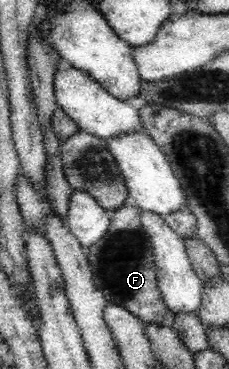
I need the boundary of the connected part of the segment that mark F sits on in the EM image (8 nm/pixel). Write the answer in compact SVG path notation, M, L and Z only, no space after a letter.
M127 204L113 211L107 233L86 250L90 269L108 303L117 302L125 306L143 322L172 327L174 315L162 300L156 277L154 249L141 223L139 211L138 207Z

